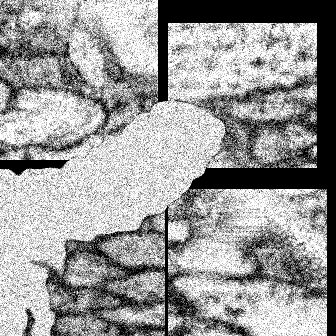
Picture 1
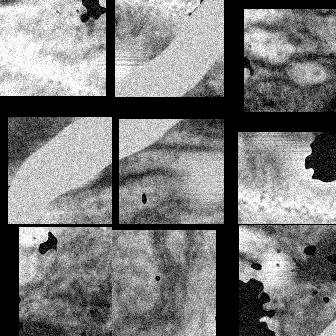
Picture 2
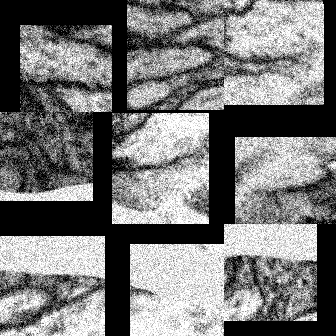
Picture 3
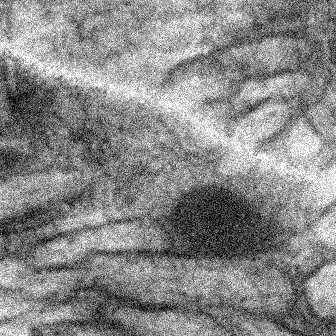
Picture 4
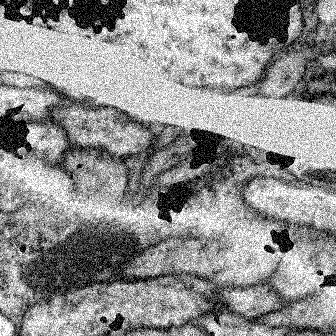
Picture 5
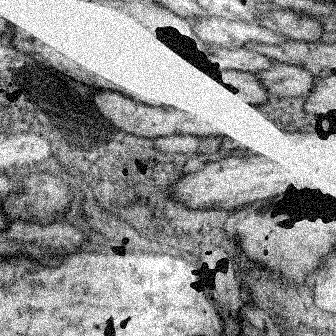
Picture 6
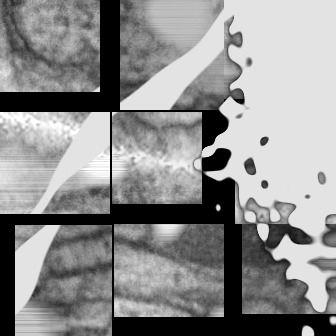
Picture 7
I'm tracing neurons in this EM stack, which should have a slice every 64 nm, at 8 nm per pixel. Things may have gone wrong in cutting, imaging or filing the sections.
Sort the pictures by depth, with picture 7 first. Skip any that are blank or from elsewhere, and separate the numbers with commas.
7, 2, 4, 5, 6, 1, 3

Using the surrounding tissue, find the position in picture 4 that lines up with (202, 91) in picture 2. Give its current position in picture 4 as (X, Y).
(34, 204)

